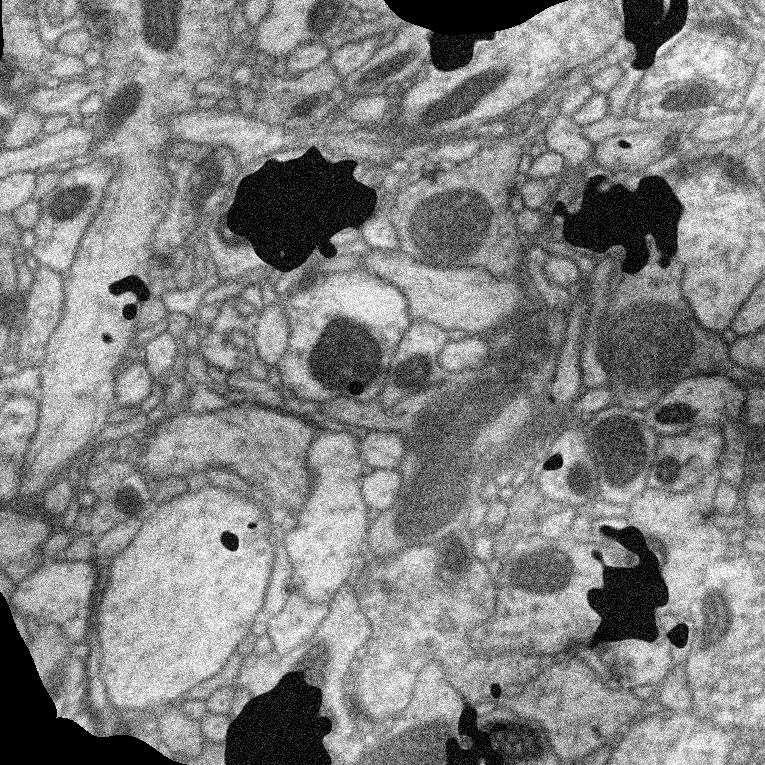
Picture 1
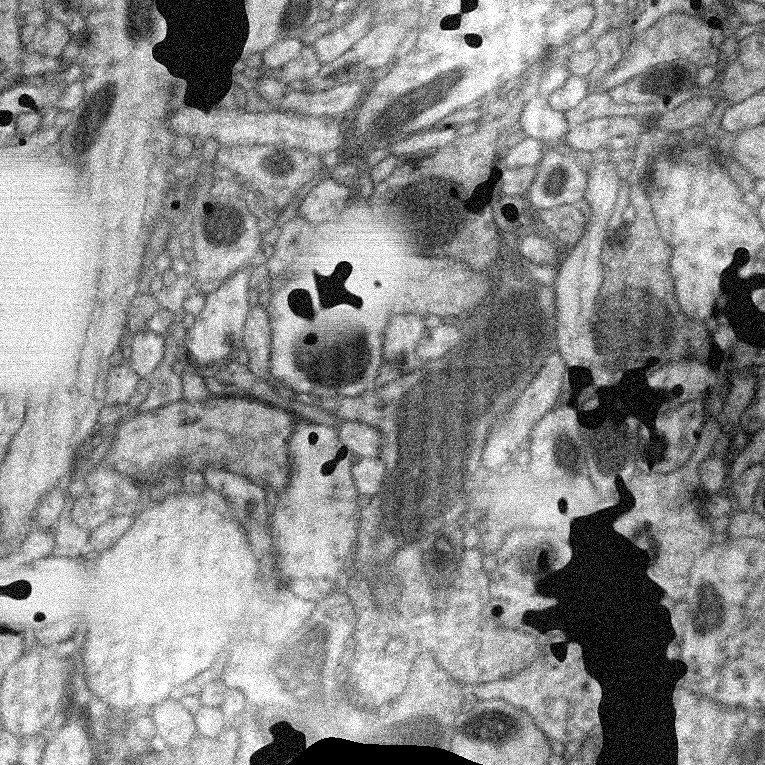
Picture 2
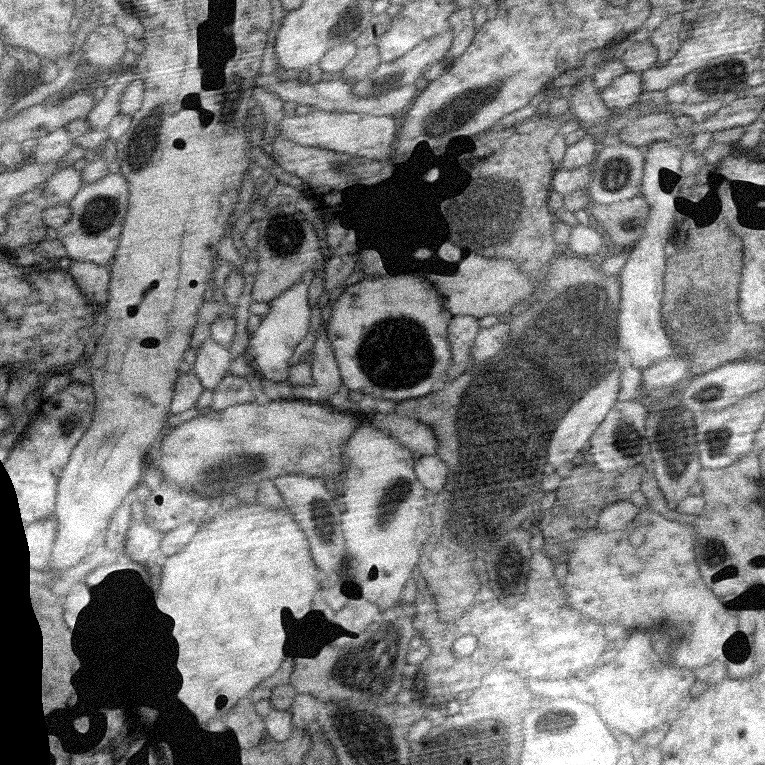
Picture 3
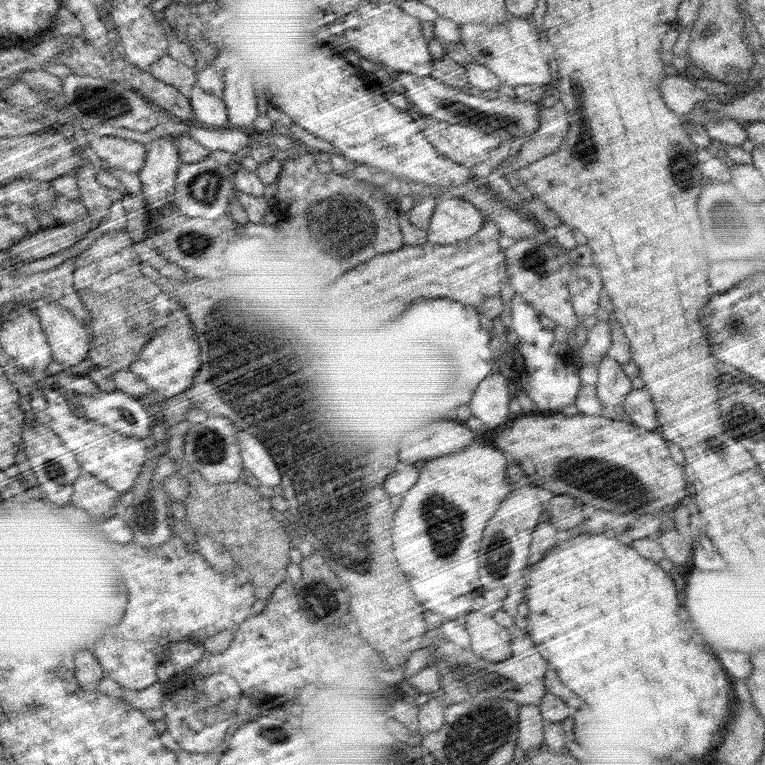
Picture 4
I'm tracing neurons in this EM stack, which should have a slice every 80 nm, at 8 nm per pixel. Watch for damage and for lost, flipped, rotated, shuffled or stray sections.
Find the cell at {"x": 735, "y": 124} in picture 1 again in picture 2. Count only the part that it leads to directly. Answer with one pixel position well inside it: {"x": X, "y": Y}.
{"x": 694, "y": 111}

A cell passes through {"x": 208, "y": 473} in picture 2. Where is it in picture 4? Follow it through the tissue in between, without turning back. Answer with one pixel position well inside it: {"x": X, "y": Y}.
{"x": 504, "y": 553}

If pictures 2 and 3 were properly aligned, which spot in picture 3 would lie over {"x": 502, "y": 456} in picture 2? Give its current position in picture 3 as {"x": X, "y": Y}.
{"x": 568, "y": 454}

